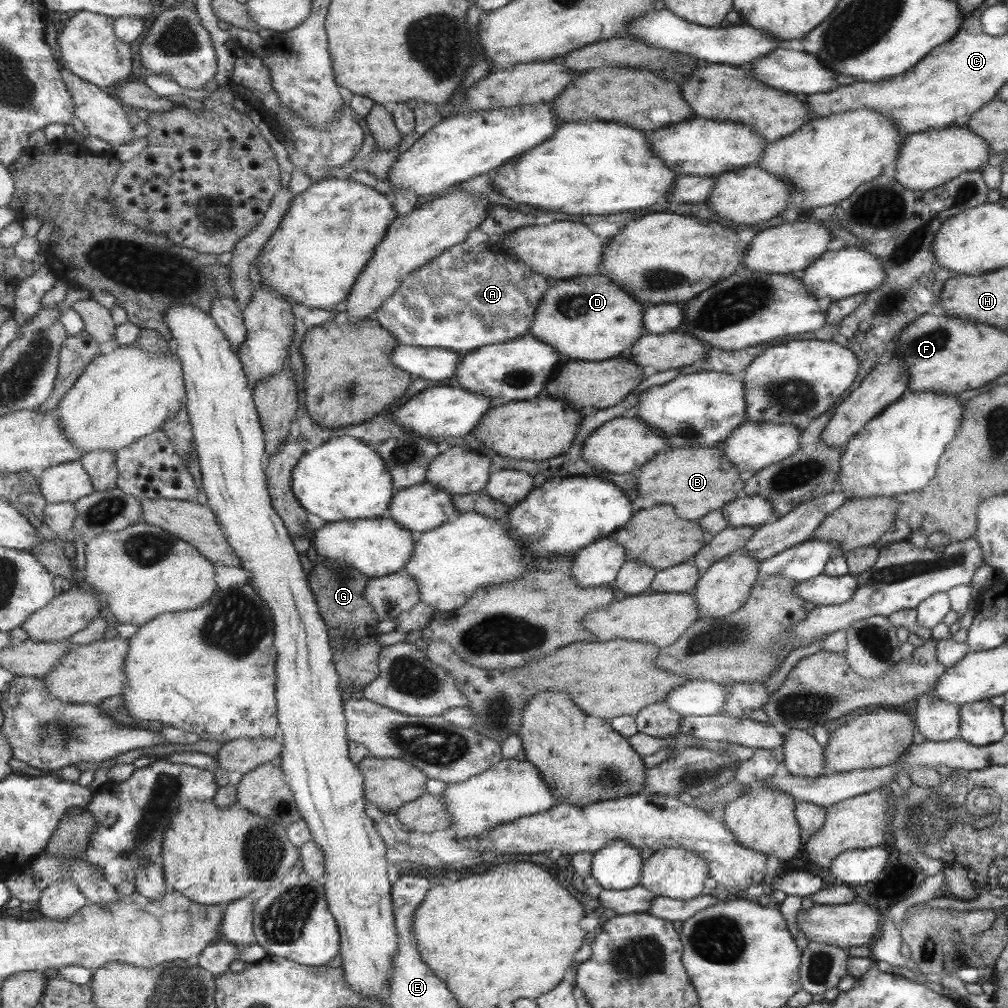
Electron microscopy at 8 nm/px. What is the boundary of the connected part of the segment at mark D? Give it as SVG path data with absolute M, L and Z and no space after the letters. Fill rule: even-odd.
M597 273L591 276L579 275L565 280L550 280L551 286L539 303L535 311L534 323L529 333L537 336L539 340L554 345L561 361L581 360L600 361L622 356L644 333L642 312L645 304L637 301L630 293L619 290L617 284L604 274Z

